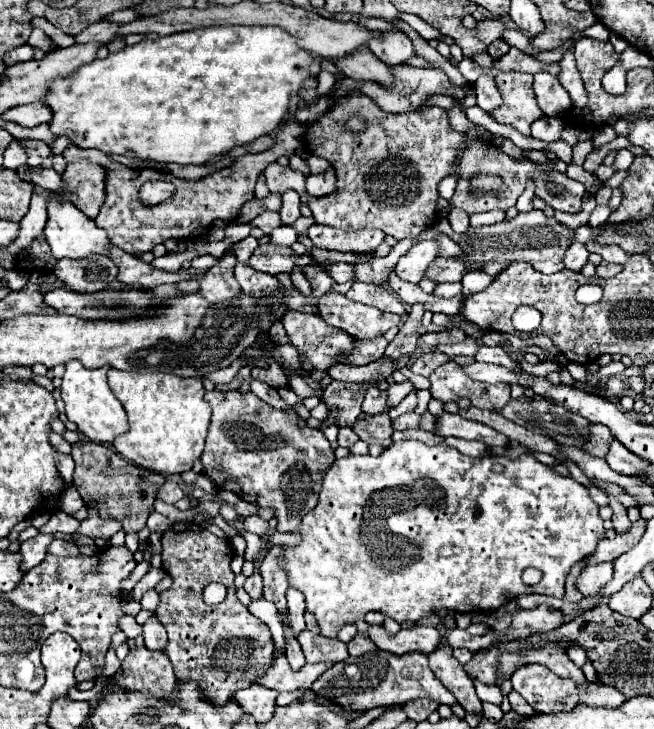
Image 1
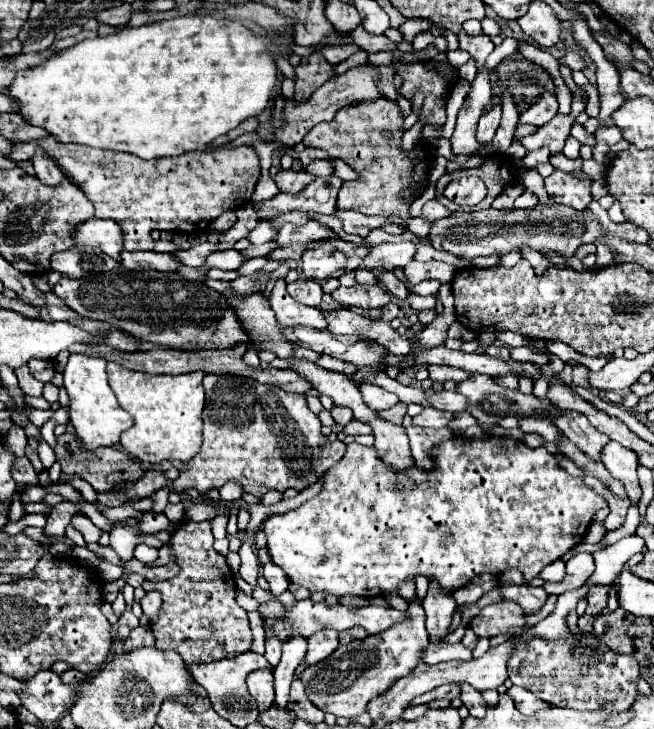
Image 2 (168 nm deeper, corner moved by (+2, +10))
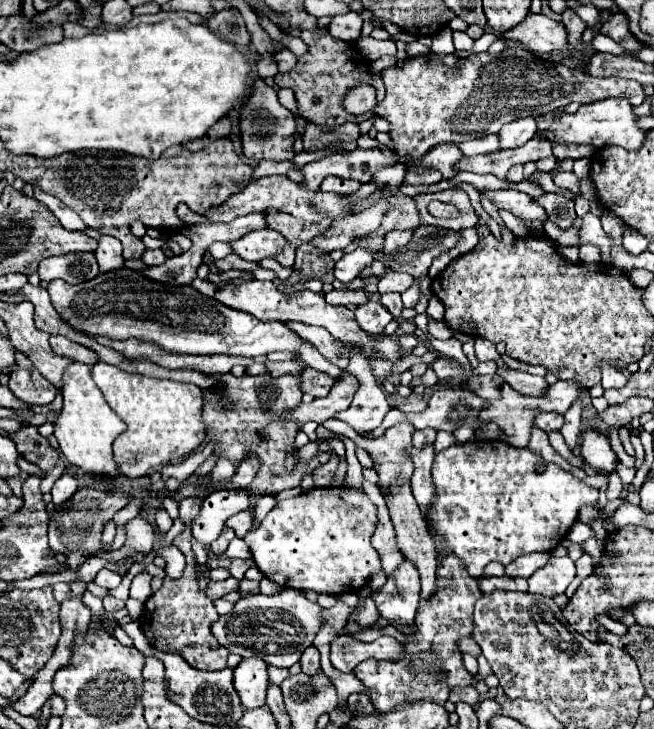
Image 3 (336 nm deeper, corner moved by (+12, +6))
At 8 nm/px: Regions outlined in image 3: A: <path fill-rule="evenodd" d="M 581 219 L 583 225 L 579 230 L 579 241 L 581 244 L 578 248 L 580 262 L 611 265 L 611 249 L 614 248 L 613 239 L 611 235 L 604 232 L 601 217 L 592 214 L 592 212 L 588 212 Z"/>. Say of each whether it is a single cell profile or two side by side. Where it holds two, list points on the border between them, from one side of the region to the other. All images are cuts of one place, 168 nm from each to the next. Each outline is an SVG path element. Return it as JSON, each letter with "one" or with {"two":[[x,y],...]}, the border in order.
{"A":{"two":[[581,243],[586,241],[595,243],[600,250],[601,262]]}}

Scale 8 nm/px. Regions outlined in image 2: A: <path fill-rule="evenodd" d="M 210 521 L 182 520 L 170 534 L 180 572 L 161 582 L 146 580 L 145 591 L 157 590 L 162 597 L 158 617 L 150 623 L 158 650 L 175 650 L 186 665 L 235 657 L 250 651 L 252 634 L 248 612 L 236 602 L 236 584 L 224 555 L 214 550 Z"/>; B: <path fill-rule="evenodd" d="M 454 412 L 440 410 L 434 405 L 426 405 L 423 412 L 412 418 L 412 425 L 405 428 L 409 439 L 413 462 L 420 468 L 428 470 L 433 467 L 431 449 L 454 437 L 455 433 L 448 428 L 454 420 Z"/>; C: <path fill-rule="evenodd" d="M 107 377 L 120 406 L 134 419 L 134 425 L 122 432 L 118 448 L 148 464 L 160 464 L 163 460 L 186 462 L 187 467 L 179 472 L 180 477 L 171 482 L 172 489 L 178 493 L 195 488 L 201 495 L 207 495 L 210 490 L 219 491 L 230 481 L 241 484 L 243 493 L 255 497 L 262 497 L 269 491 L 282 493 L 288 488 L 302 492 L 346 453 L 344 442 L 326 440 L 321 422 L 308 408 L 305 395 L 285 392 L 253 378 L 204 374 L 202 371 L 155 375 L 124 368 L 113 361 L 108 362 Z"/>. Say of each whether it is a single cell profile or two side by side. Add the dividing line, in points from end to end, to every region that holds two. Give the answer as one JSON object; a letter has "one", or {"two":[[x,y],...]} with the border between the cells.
{"A":"one","B":{"two":[[412,425],[435,428],[447,427]]},"C":{"two":[[205,374],[202,378],[204,391],[202,442],[198,451],[187,463]]}}

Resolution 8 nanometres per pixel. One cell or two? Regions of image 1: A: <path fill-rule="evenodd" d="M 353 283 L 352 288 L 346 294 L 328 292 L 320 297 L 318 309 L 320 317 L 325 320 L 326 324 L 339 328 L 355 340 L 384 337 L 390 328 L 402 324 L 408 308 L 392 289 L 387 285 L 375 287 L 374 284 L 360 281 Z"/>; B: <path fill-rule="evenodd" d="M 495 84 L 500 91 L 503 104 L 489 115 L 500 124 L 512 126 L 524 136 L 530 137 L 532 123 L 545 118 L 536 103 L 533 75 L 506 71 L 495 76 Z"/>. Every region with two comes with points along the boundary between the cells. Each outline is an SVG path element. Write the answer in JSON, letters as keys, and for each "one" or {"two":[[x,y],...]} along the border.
{"A":{"two":[[344,295],[349,299],[365,303],[382,311],[395,313],[402,319]]},"B":"one"}

